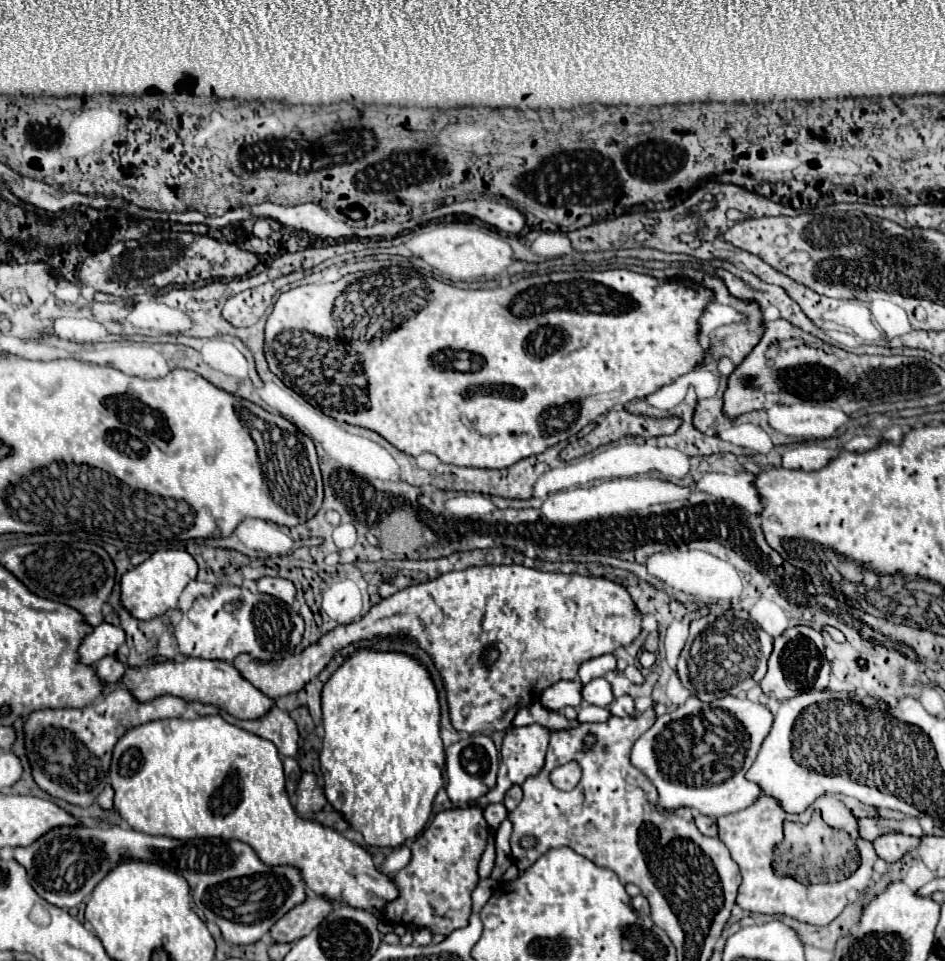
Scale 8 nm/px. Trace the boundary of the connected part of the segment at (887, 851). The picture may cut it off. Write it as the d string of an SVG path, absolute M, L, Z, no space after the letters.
M891 833L891 835L883 835L883 837L875 839L873 847L875 847L875 853L877 853L885 863L895 863L895 861L899 861L903 855L913 853L919 843L920 839L918 838L899 835L899 833Z

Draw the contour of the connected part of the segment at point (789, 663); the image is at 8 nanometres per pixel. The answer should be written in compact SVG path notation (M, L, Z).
M797 625L787 629L775 639L775 649L769 657L767 675L761 679L761 689L779 701L791 699L801 691L823 691L827 689L831 675L831 665L825 659L823 635L807 625Z

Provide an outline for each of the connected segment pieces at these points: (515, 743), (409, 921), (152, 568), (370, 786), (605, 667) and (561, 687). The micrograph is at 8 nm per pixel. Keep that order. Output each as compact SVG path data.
M525 725L525 727L511 727L505 737L503 737L503 745L501 745L501 767L499 767L499 775L497 775L497 787L487 793L483 799L471 803L471 805L487 805L487 803L499 803L505 797L505 791L511 785L521 785L529 775L537 775L539 767L543 767L543 759L545 759L545 751L549 745L549 735L551 731L543 725Z
M447 809L435 815L431 825L415 839L411 845L411 861L403 867L391 881L399 889L399 897L385 903L379 913L379 919L387 925L407 925L411 929L429 929L431 933L449 935L453 929L465 927L471 915L471 891L479 883L477 863L485 851L485 843L489 837L489 825L481 813L481 809Z
M157 551L145 563L127 571L121 579L121 601L125 609L137 619L161 617L167 609L177 607L179 595L189 581L197 577L197 563L187 551Z
M357 649L323 685L321 711L325 737L319 759L327 801L343 813L355 831L363 833L367 845L399 847L407 839L415 839L431 815L437 791L443 787L441 767L445 765L445 747L439 735L439 693L427 667L401 651Z
M601 655L601 657L585 661L579 667L579 679L583 683L589 683L591 679L605 677L609 671L615 671L615 657L613 655Z
M563 679L563 681L551 685L543 693L541 703L543 703L543 707L553 709L553 711L559 711L559 709L563 709L567 705L575 707L575 705L581 703L581 689L583 689L583 685L579 681L567 681L567 679Z

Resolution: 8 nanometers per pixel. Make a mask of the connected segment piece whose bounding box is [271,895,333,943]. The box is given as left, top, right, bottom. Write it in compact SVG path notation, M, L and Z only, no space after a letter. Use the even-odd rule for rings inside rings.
M307 895L303 903L295 905L271 927L271 937L279 943L289 943L307 935L323 921L323 917L331 913L331 907L333 901L319 895Z

